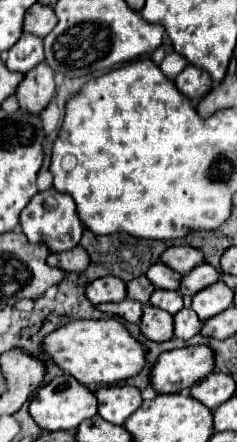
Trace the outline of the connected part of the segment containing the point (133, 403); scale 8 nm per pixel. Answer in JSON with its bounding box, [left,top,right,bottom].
[96,386,142,424]

